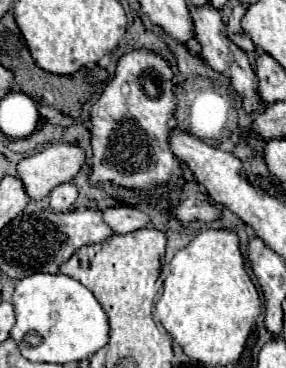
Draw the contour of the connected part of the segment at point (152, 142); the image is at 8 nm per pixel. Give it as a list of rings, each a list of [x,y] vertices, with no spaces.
[[[146,49],[130,51],[124,57],[120,57],[116,75],[92,107],[92,171],[88,175],[88,183],[112,183],[118,187],[138,191],[150,205],[160,205],[162,195],[158,193],[166,193],[170,207],[162,209],[162,213],[174,215],[184,225],[192,221],[216,221],[222,215],[220,209],[210,203],[208,195],[200,189],[196,181],[184,179],[184,163],[176,159],[168,143],[168,135],[172,131],[172,115],[176,111],[176,99],[172,93],[170,79],[170,65],[162,57]]]

